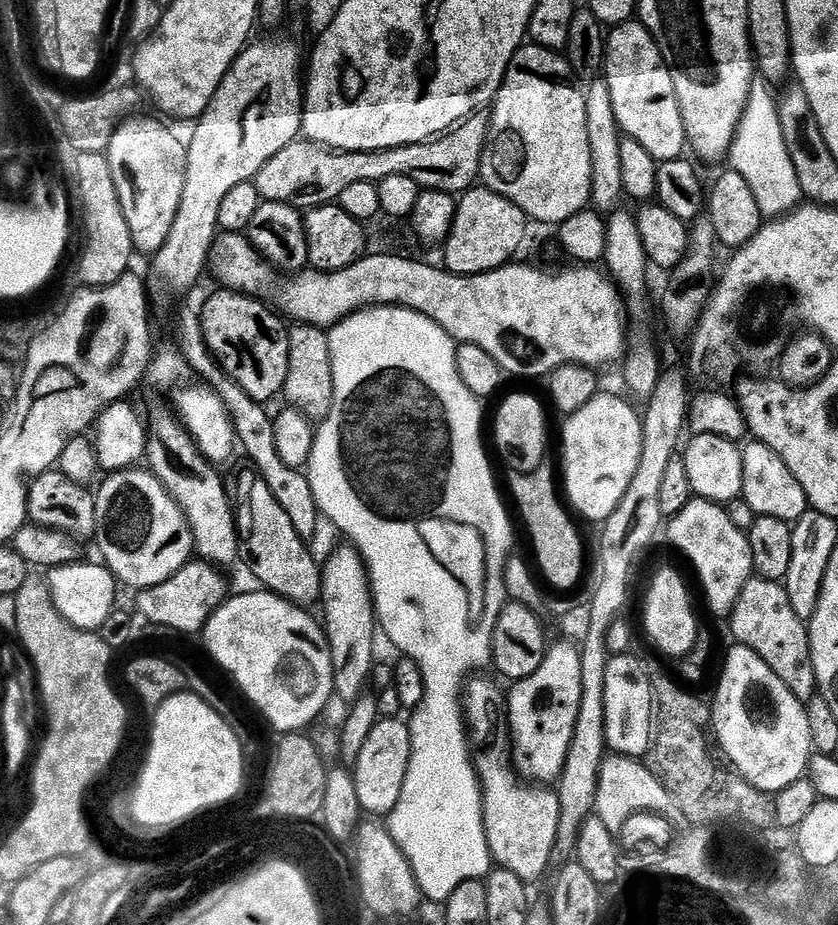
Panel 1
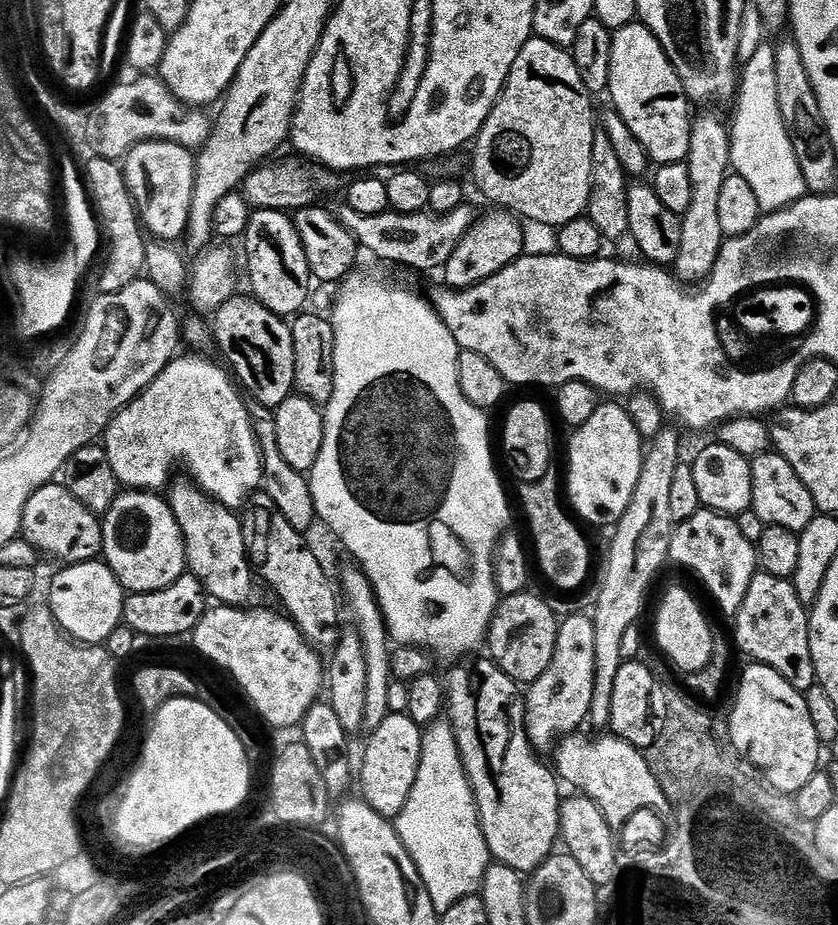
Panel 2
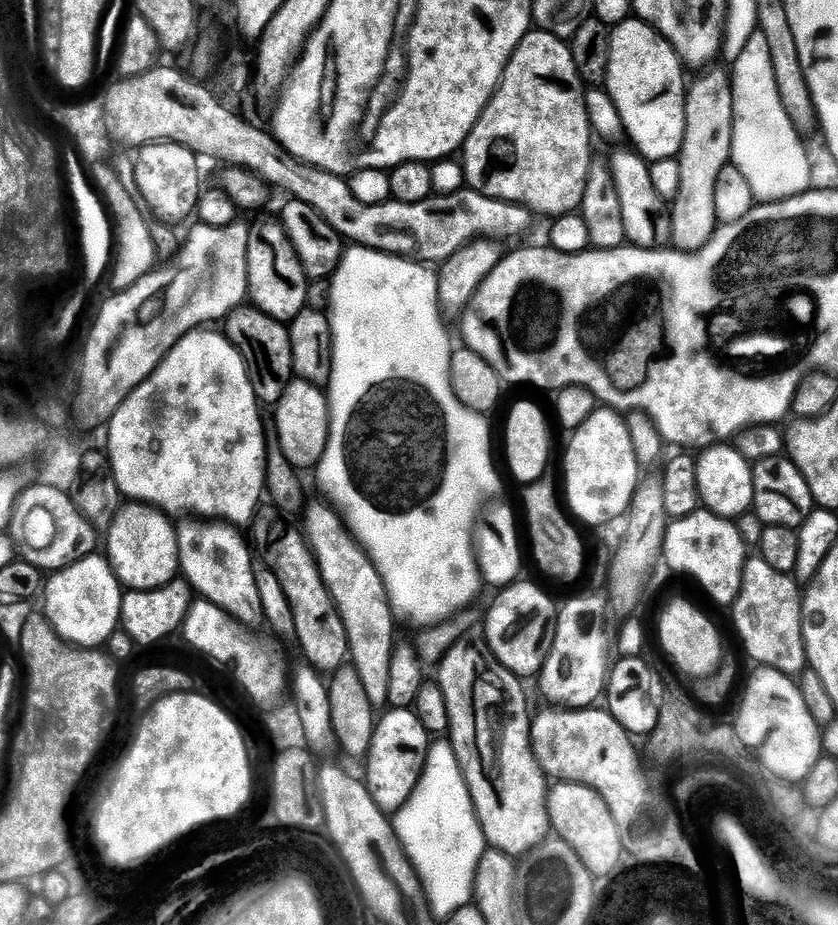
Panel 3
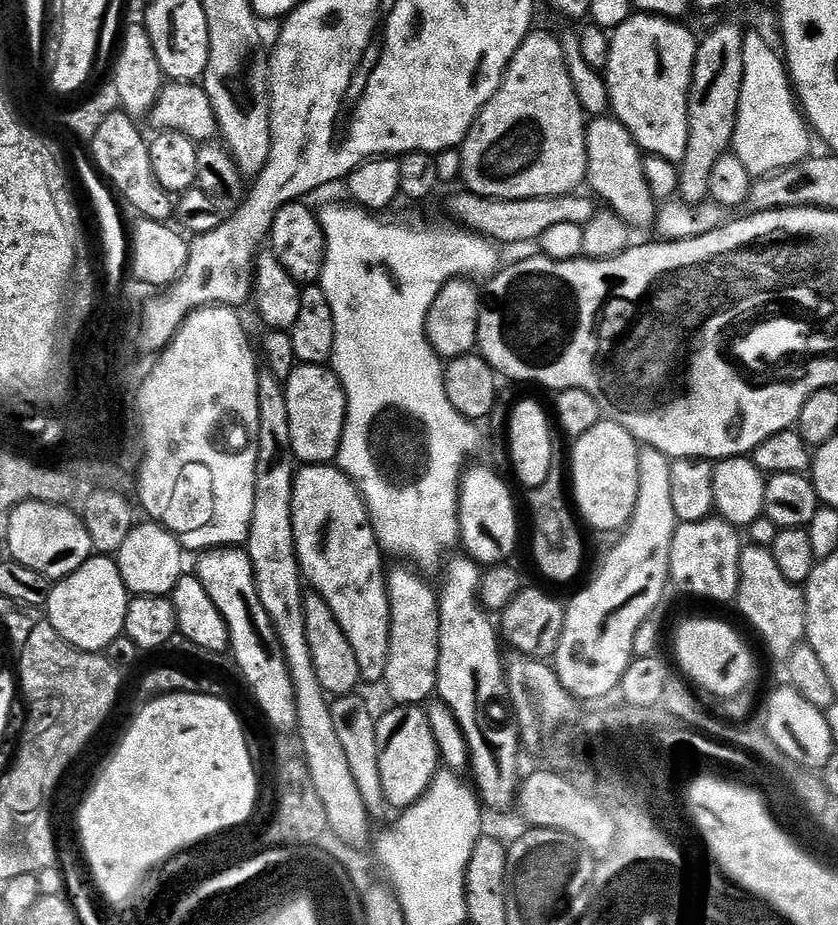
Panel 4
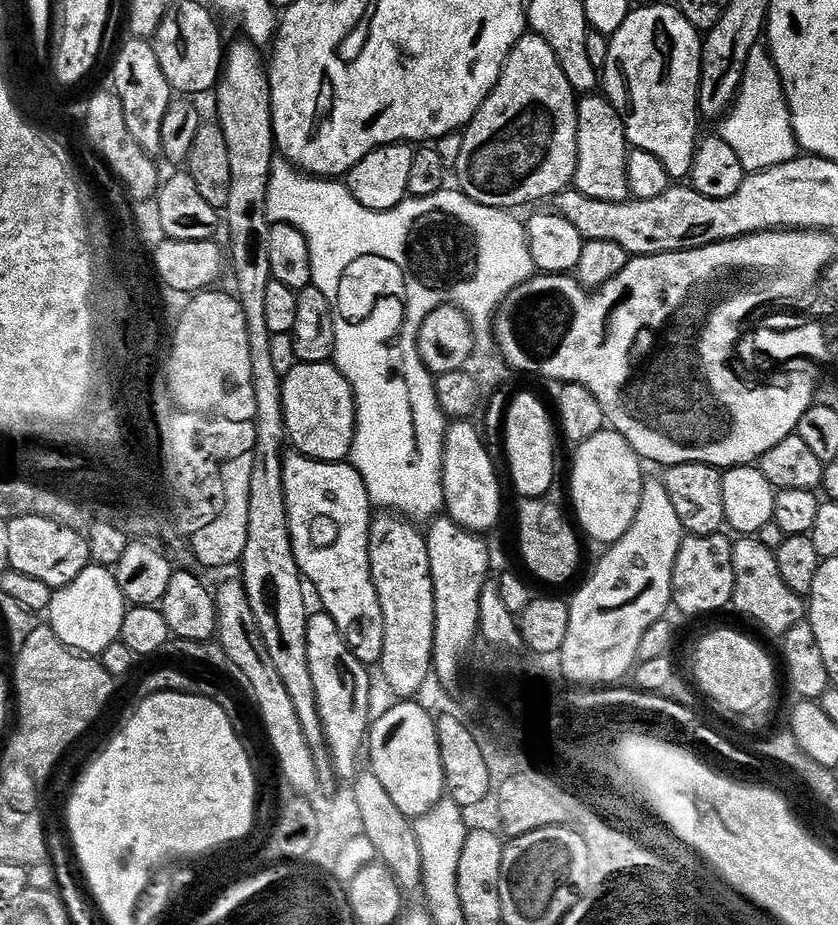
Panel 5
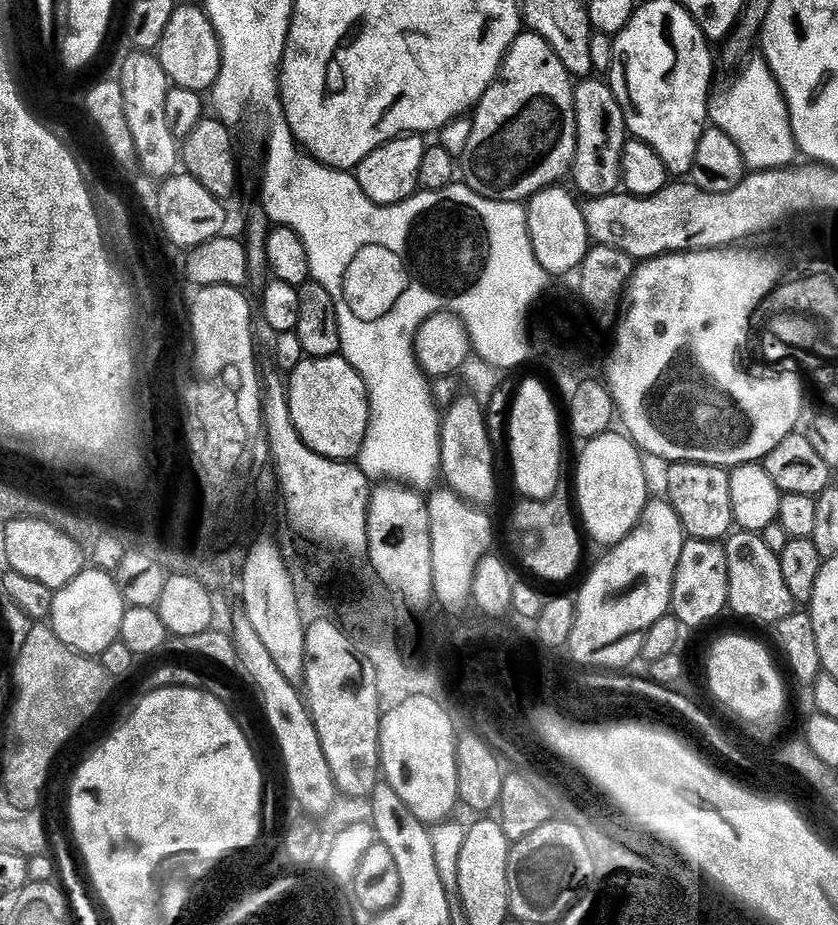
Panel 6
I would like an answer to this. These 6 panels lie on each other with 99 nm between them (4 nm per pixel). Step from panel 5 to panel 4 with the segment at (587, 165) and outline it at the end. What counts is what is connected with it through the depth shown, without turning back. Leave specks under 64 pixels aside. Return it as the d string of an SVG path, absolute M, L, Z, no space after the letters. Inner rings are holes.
M612 114L589 119L586 154L588 155L587 187L592 187L591 191L601 201L604 199L608 203L605 205L623 218L629 228L651 229L656 222L658 201L654 198L654 194L650 194L650 186L646 186L642 150L636 145L636 139L632 137L630 130L626 130L624 123Z

